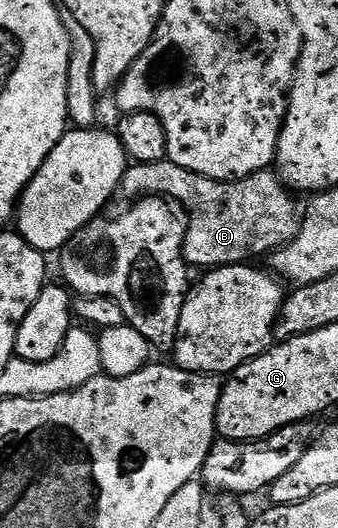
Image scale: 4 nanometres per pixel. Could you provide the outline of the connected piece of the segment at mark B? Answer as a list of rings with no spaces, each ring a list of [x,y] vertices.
[[[169,160],[152,164],[140,162],[127,169],[120,190],[130,200],[165,196],[177,203],[184,214],[186,209],[188,221],[182,254],[194,268],[237,266],[258,260],[254,258],[287,246],[297,236],[300,225],[300,206],[294,203],[295,195],[277,173],[270,170],[261,170],[238,182],[217,182],[188,172]]]

